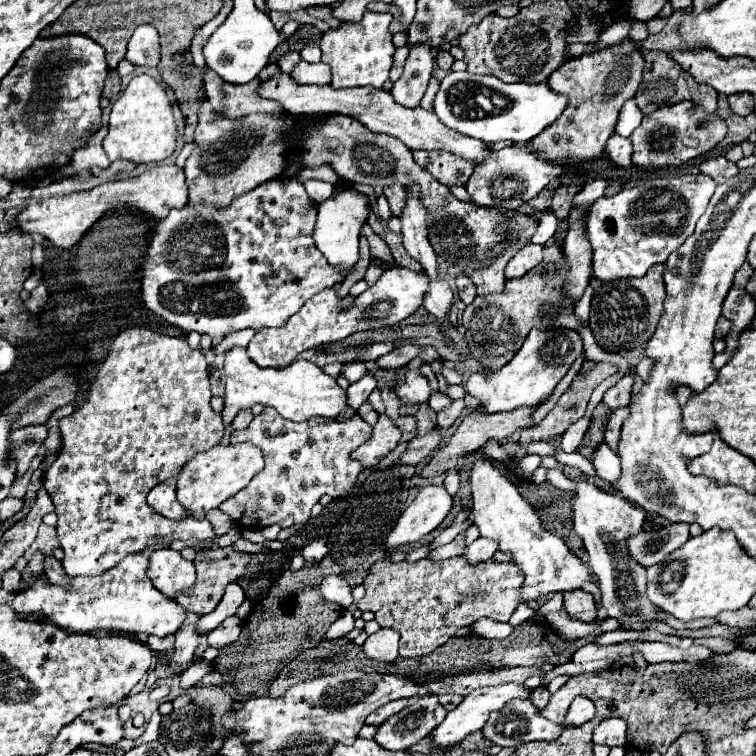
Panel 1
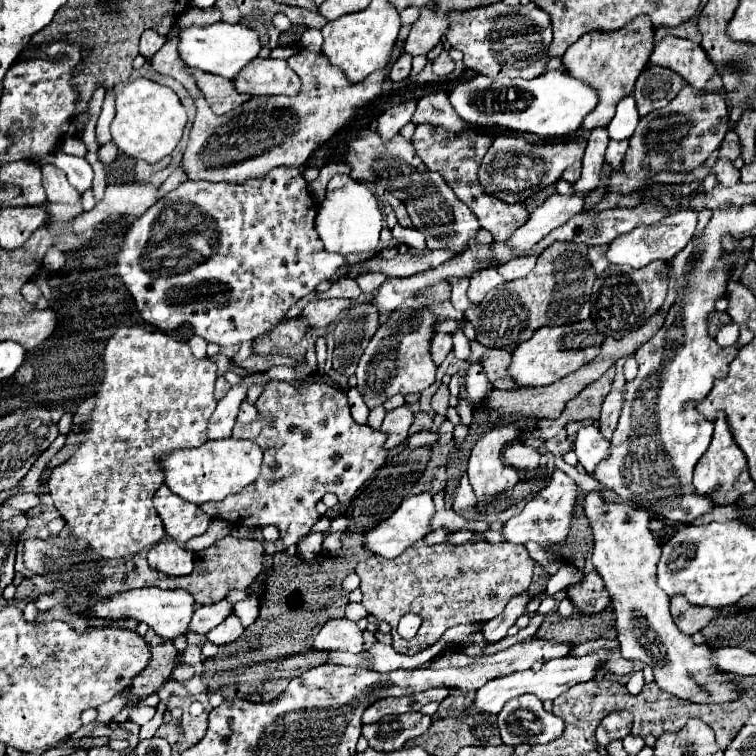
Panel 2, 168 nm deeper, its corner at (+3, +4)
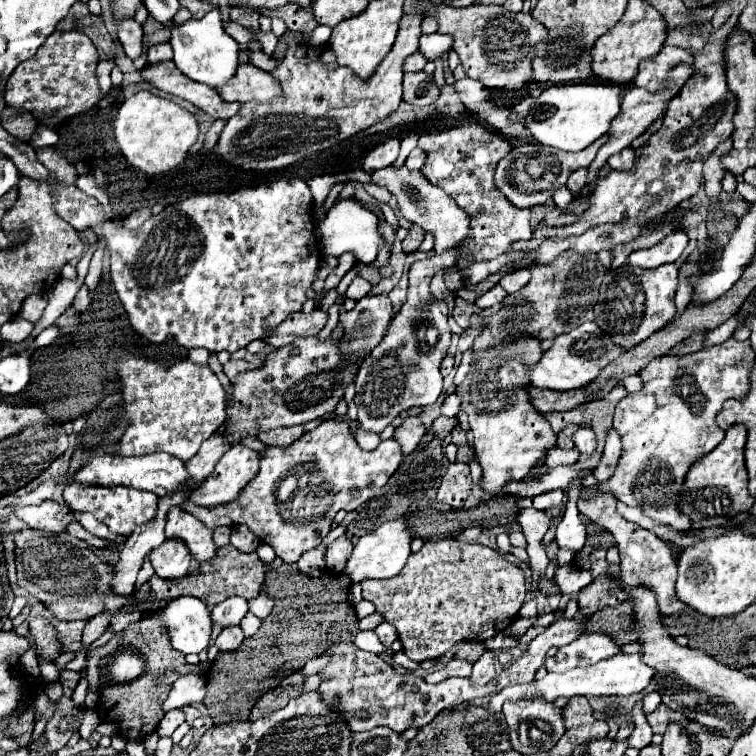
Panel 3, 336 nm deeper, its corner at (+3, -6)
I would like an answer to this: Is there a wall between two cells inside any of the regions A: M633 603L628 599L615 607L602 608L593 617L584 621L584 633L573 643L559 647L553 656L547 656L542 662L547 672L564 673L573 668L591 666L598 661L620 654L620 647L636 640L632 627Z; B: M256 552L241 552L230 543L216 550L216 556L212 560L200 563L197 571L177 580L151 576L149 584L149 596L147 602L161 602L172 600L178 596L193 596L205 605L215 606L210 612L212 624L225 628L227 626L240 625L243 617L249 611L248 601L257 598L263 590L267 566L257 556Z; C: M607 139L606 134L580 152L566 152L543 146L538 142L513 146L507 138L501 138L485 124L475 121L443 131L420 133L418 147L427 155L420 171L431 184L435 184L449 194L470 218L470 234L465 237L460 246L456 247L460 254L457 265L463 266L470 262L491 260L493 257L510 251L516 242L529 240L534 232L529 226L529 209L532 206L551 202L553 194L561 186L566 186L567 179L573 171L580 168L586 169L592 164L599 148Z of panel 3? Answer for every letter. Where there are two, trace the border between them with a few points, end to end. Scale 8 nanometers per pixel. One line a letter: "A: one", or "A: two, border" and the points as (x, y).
A: two, border (584, 633), (604, 632), (620, 646)
B: two, border (247, 601), (239, 595), (230, 595), (214, 605)
C: two, border (513, 146), (496, 164), (493, 181), (498, 190), (514, 205), (528, 209)

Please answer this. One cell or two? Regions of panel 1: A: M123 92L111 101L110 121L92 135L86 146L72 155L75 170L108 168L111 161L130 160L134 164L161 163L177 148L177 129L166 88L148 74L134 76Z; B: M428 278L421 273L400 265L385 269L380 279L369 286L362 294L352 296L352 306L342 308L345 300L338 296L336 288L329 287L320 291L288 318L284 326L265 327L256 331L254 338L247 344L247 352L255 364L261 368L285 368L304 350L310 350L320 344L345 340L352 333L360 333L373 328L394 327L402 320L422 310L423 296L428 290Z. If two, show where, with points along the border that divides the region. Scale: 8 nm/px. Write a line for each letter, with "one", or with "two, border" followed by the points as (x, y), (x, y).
A: two, border (107, 125), (102, 141), (102, 149), (110, 161)
B: one

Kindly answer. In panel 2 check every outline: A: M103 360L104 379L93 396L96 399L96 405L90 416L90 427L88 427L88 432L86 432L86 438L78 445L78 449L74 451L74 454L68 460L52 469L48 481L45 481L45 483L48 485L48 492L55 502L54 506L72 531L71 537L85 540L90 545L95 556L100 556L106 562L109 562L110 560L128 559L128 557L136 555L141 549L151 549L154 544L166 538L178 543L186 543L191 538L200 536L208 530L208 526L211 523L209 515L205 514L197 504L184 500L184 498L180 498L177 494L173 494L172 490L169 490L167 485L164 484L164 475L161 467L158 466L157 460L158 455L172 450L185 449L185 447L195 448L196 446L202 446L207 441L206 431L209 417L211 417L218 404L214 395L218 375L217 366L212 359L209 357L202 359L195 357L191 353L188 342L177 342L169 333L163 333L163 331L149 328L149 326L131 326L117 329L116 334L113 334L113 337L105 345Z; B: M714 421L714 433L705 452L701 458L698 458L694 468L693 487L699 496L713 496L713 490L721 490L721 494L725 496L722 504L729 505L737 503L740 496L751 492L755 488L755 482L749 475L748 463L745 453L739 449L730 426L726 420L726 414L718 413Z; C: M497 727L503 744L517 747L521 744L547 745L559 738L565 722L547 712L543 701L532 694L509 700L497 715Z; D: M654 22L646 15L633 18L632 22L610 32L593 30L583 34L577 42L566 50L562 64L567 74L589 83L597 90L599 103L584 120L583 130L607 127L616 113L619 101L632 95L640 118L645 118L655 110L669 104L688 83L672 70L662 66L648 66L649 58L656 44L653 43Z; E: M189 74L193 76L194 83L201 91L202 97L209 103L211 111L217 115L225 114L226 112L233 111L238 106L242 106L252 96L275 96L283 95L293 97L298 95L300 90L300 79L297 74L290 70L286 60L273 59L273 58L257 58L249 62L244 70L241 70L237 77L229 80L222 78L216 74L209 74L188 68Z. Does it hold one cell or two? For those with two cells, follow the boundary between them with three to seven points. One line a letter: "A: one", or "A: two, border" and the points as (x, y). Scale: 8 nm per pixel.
A: two, border (163, 482), (153, 494), (152, 501), (167, 537)
B: one
C: one
D: two, border (648, 66), (636, 78), (632, 94)
E: two, border (232, 80), (232, 85), (239, 92), (251, 96)

